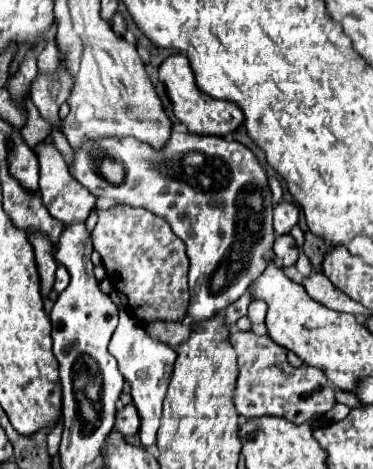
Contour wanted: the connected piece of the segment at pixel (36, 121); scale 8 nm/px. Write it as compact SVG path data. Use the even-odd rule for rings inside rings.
M28 96L25 101L27 109L27 123L20 130L23 139L31 145L31 148L45 140L50 135L50 124L42 119L39 111L34 106L31 98Z

